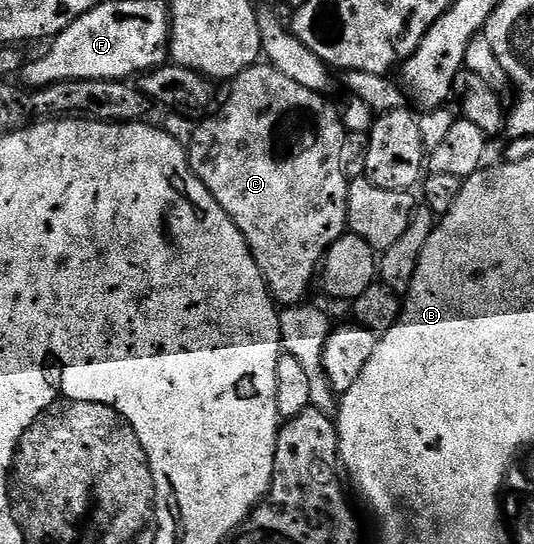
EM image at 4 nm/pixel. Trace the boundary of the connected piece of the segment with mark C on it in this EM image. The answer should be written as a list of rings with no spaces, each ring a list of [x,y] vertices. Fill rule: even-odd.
[[[268,62],[252,64],[247,70],[234,76],[228,88],[229,93],[226,94],[221,109],[214,116],[206,115],[200,121],[202,124],[194,130],[193,141],[188,141],[189,165],[192,166],[193,173],[197,175],[199,182],[203,182],[203,186],[207,186],[207,190],[215,198],[215,202],[219,202],[219,206],[223,206],[223,210],[231,218],[231,222],[235,222],[235,226],[239,226],[239,230],[263,274],[270,296],[278,305],[297,306],[304,301],[301,299],[308,294],[309,287],[315,284],[321,261],[329,253],[331,245],[347,232],[349,222],[347,194],[349,193],[350,177],[345,176],[345,168],[341,165],[341,155],[345,152],[345,128],[341,125],[340,114],[325,101],[326,97],[322,93],[312,92],[307,90],[307,86],[298,86],[296,82],[291,82],[291,78],[279,74],[279,70],[275,70],[273,65]]]

